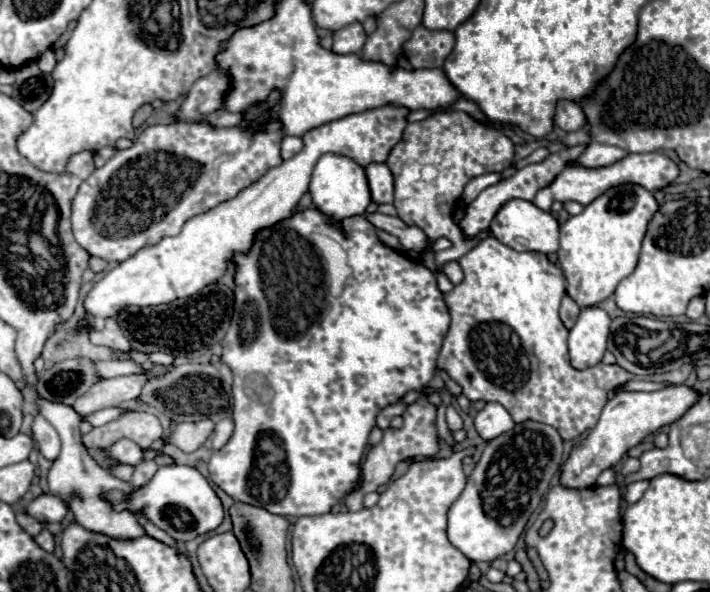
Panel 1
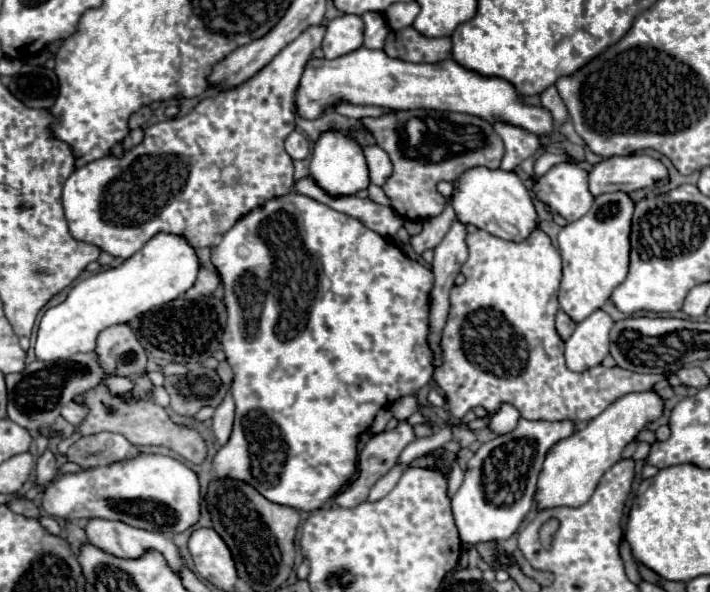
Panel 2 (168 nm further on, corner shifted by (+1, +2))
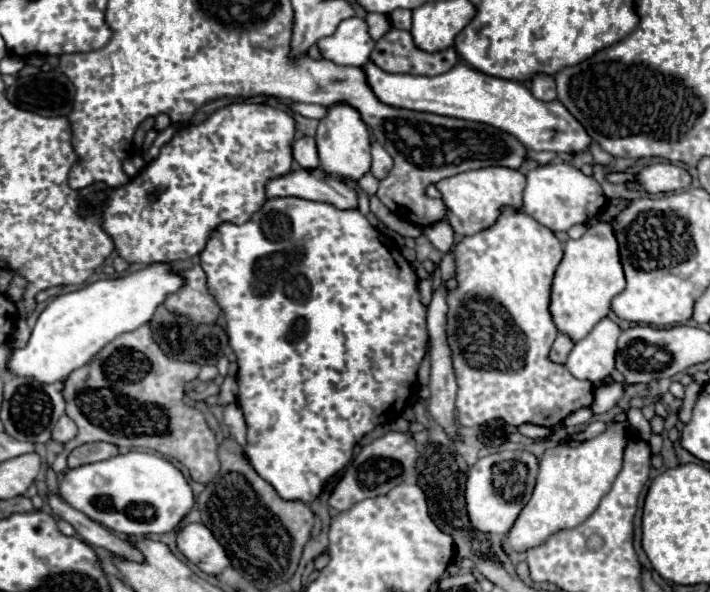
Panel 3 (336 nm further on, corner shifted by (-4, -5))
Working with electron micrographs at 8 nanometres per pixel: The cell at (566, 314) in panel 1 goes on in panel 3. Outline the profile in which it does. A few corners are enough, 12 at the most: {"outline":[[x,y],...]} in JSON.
{"outline":[[558,334],[548,358],[564,364],[574,342],[566,334]]}

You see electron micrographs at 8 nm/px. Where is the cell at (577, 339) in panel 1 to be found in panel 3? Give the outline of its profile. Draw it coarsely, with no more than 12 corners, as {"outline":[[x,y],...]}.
{"outline":[[610,318],[574,344],[566,368],[594,388],[614,370]]}

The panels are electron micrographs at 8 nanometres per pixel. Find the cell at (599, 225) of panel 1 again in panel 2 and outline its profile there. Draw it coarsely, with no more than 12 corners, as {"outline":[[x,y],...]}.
{"outline":[[595,197],[559,233],[559,305],[601,309],[629,271],[635,201]]}

